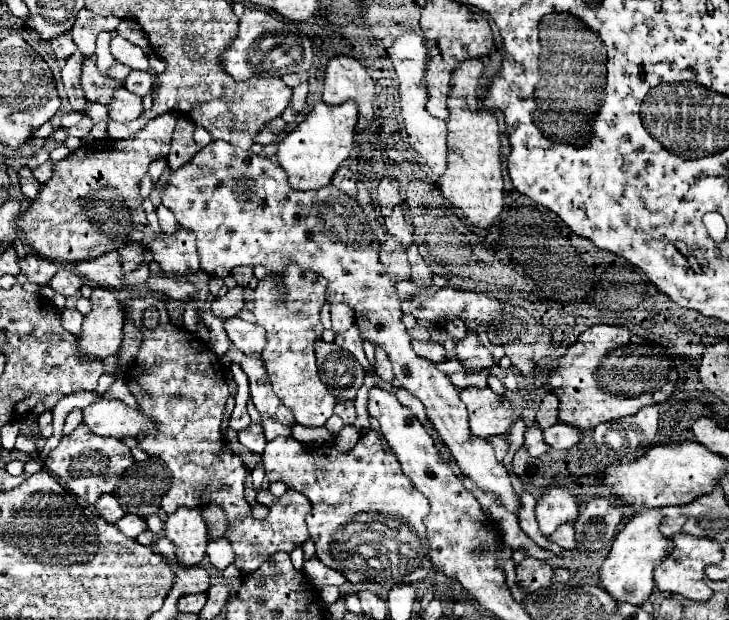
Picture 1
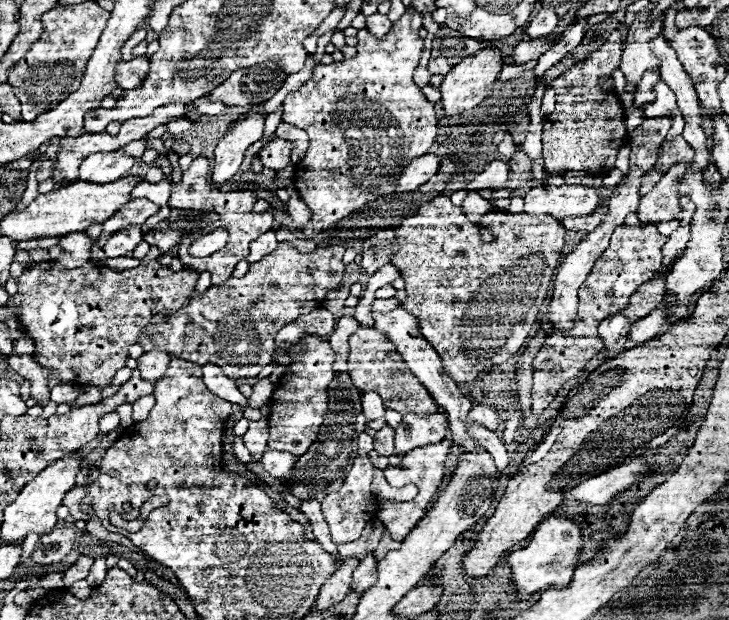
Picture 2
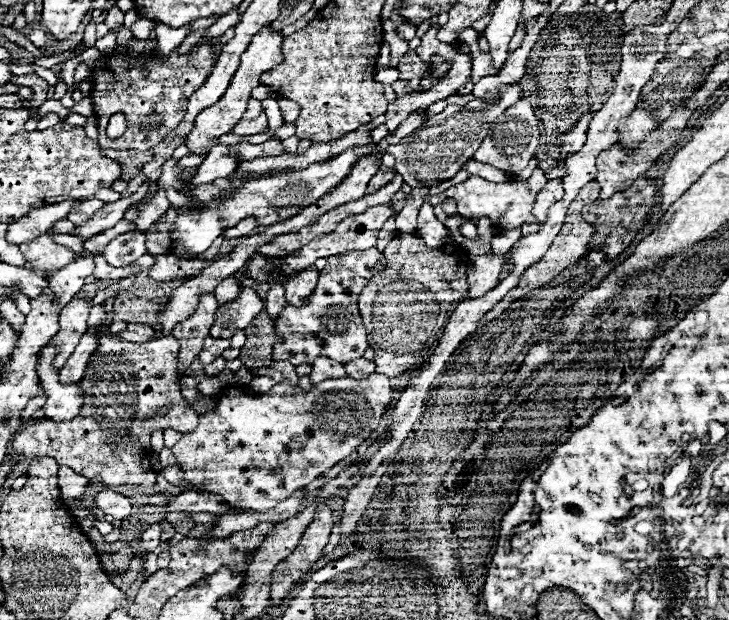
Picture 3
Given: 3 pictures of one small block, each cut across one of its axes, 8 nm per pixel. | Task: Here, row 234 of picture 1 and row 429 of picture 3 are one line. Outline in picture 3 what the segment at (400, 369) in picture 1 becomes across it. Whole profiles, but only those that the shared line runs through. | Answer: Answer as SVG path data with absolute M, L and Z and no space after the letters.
M370 374L364 380L330 378L316 384L310 392L294 388L288 382L276 384L266 394L246 394L242 388L226 388L220 394L218 406L200 416L198 428L184 434L172 452L188 486L218 494L228 506L238 510L270 510L284 498L290 498L294 490L302 490L322 472L350 456L356 446L370 438L392 402L392 392L390 378L384 374Z

